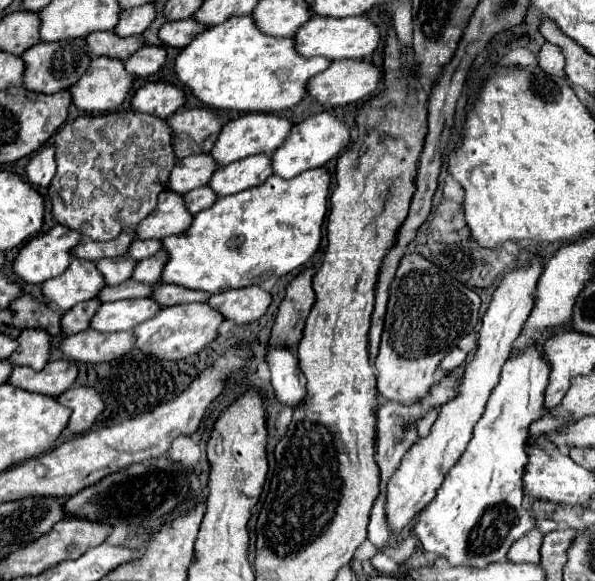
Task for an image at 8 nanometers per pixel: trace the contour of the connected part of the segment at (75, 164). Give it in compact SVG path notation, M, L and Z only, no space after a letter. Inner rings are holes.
M133 109L85 115L75 121L67 121L55 135L57 175L49 185L53 217L61 225L79 231L85 239L93 241L111 241L125 229L125 225L135 227L157 207L157 195L167 187L171 169L177 163L171 137L173 129L165 119Z

